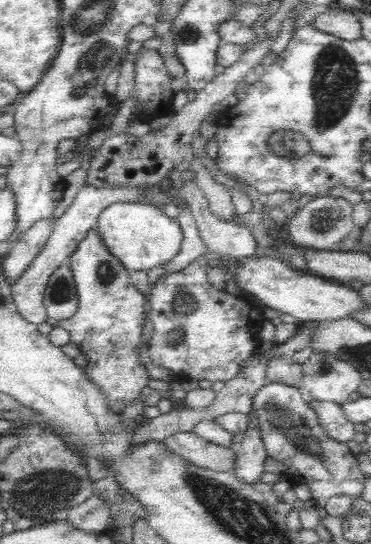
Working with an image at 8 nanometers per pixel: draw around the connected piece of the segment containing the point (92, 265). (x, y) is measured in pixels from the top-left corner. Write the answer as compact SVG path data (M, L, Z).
M96 227L89 229L87 236L80 241L68 261L78 294L78 311L68 319L59 321L60 327L70 334L70 342L78 345L82 354L86 355L87 365L84 368L90 381L100 387L109 400L109 407L119 415L124 409L140 397L140 391L148 387L150 377L138 357L138 347L142 343L146 304L148 296L137 290L130 281L129 272L117 257L112 256L104 247L102 236Z

